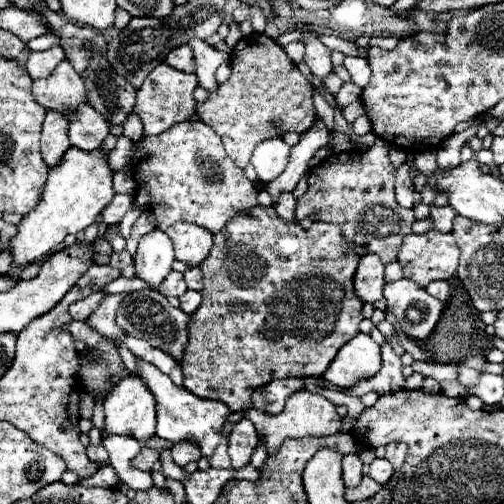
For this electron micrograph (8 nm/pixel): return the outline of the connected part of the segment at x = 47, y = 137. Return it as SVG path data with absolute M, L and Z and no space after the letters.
M46 111L42 127L42 159L50 167L54 167L68 149L70 149L68 123L64 115L58 111Z

